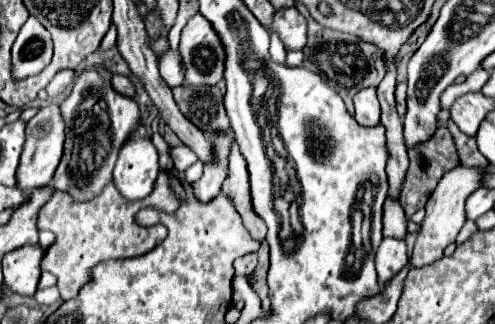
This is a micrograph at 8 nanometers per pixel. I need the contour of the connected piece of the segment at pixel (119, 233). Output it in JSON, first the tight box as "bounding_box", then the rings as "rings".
{"bounding_box":[38,171,180,301],"rings":[[[160,171],[152,193],[144,197],[144,201],[124,201],[124,197],[120,197],[118,189],[112,183],[108,183],[100,195],[84,202],[72,201],[68,193],[54,191],[52,199],[40,209],[40,215],[38,215],[38,229],[48,229],[56,236],[54,243],[48,247],[42,259],[44,263],[42,271],[50,269],[52,275],[58,279],[58,289],[64,301],[74,299],[80,287],[88,281],[90,269],[98,265],[100,261],[138,257],[148,253],[150,249],[154,249],[158,243],[166,239],[168,229],[164,225],[152,225],[152,227],[136,225],[134,215],[142,207],[158,207],[166,213],[176,213],[178,205],[180,205],[180,199],[172,193],[170,175],[166,171]]]}

